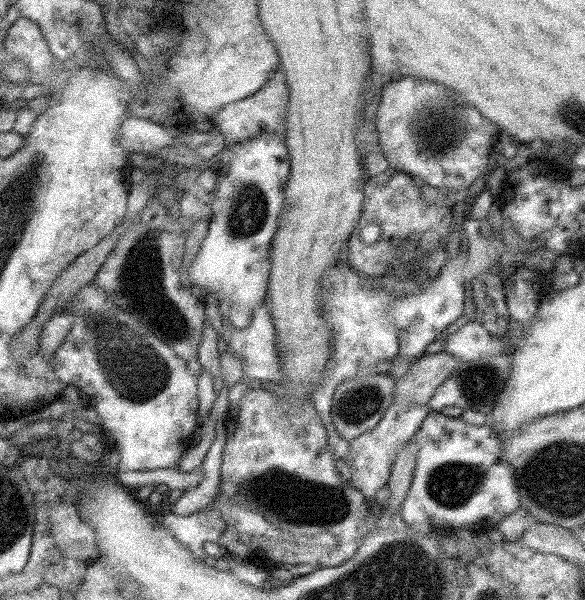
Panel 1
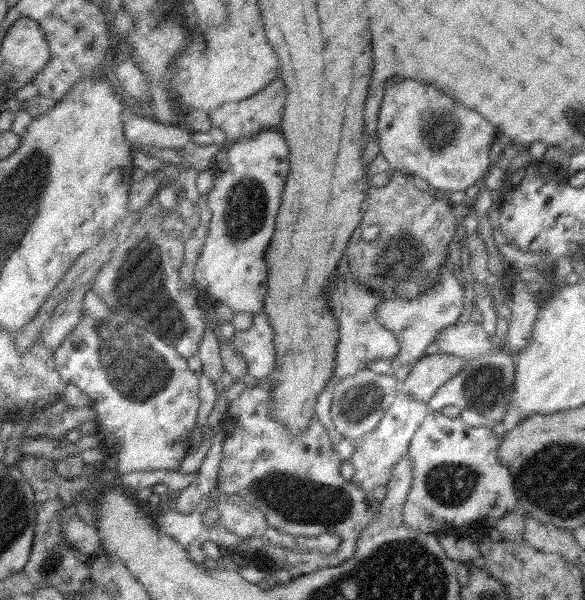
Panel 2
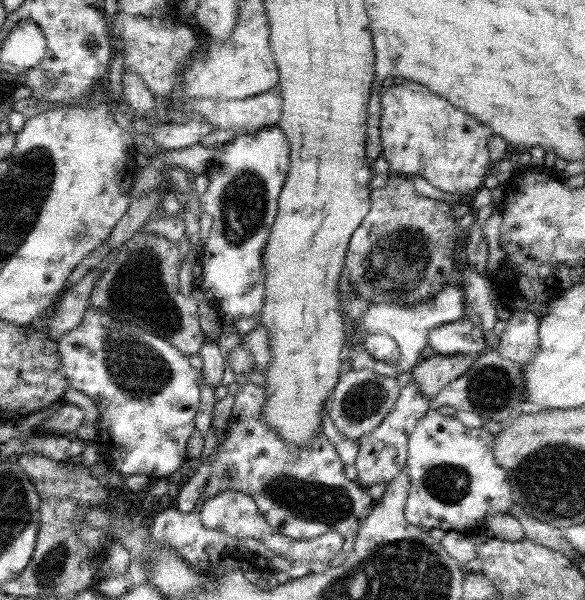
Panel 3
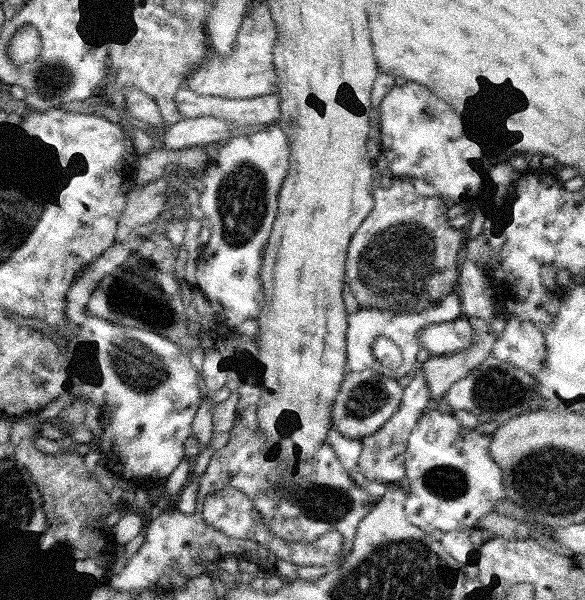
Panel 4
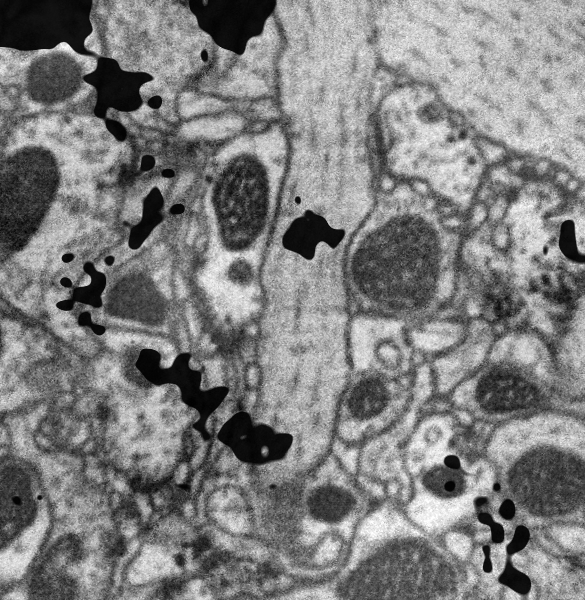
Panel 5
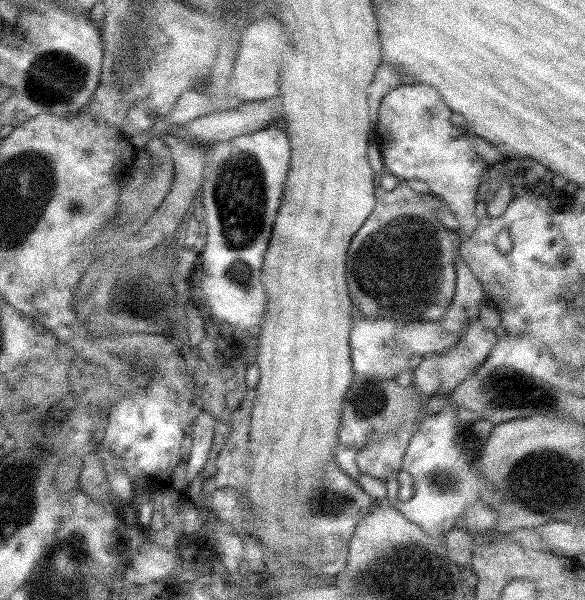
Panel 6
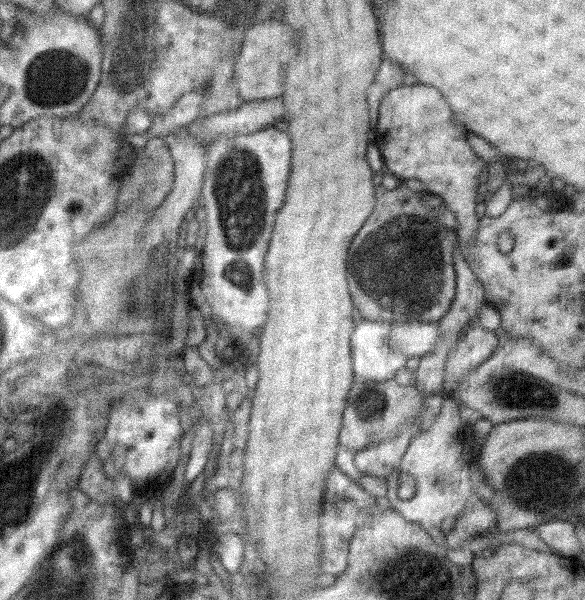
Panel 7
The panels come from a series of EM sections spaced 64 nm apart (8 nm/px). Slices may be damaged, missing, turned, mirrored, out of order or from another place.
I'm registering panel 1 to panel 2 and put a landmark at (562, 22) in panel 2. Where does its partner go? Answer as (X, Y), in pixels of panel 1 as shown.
(562, 22)

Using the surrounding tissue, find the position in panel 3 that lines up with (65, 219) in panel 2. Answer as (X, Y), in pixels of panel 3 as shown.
(65, 219)

